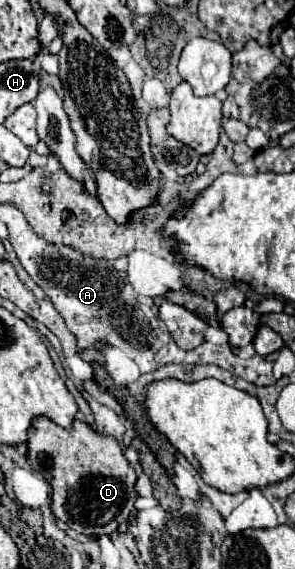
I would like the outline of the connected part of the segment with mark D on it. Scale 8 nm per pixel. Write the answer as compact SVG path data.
M36 418L30 426L28 436L28 458L34 470L42 472L52 486L52 512L66 526L86 536L112 536L118 532L120 524L128 524L134 516L134 502L138 498L136 492L136 472L130 462L124 458L122 448L116 438L94 432L88 424L76 420L74 428L66 430L54 424L48 418Z

